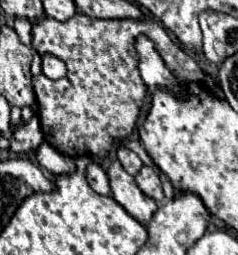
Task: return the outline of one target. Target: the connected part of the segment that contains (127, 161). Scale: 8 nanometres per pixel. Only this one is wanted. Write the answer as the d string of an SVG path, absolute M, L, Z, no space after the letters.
M119 147L117 149L117 159L121 161L123 169L129 173L129 175L137 175L137 171L141 169L141 159L131 151L131 149L125 149L125 147Z

